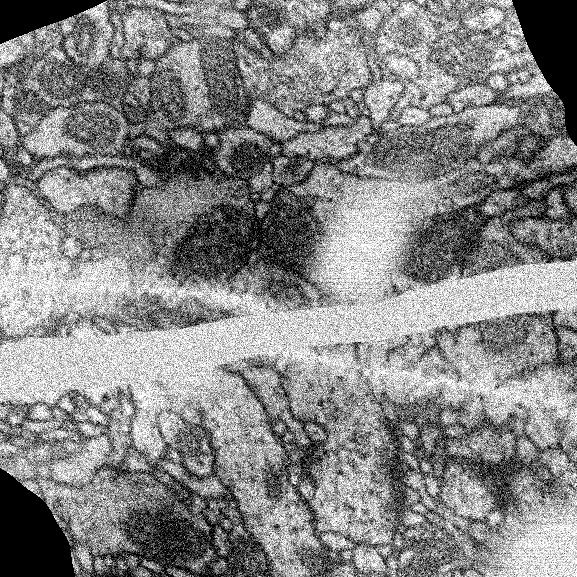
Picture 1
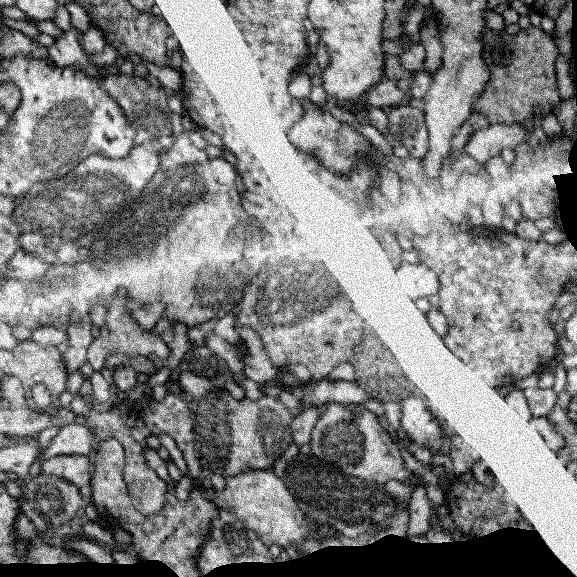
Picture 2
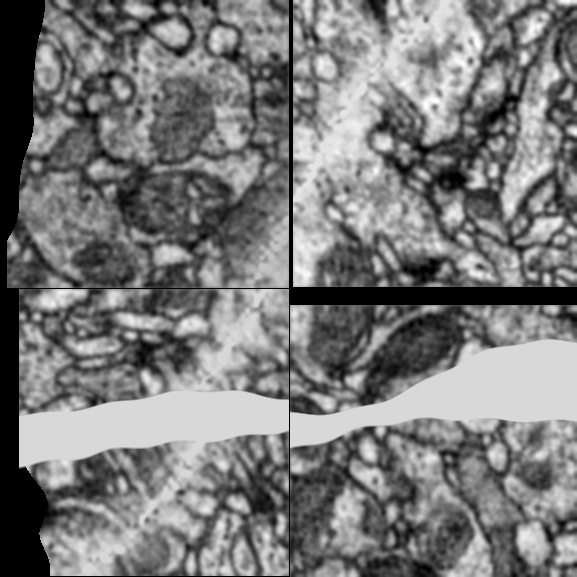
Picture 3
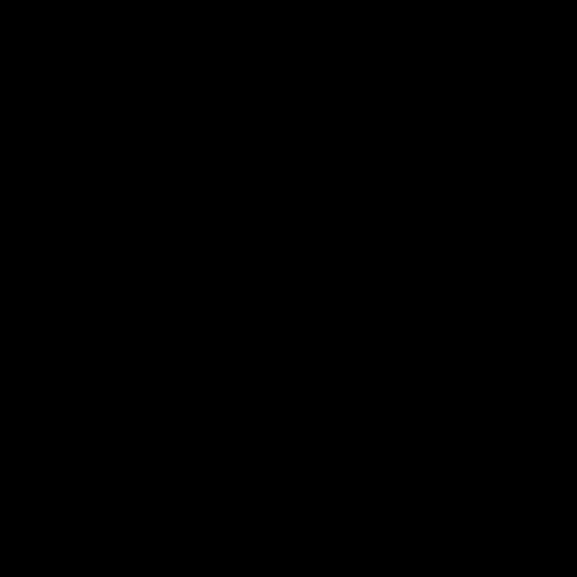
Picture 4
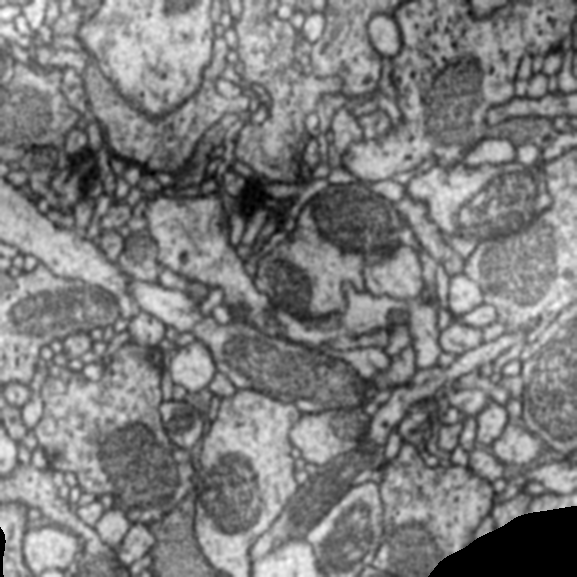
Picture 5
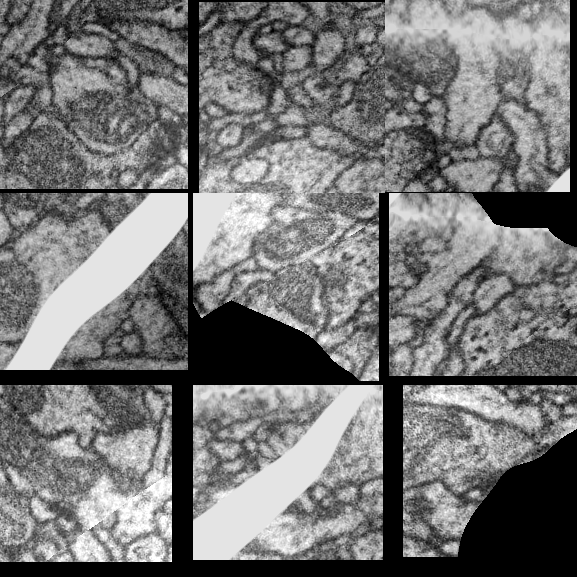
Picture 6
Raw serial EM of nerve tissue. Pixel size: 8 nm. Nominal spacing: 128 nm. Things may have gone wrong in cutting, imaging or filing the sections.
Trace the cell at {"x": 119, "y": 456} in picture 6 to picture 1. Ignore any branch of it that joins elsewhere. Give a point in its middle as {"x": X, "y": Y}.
{"x": 341, "y": 142}

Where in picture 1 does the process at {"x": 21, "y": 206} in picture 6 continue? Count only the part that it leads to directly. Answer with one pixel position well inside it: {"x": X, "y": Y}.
{"x": 70, "y": 247}

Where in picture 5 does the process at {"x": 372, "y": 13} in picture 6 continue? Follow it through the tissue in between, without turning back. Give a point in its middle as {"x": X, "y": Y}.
{"x": 491, "y": 333}

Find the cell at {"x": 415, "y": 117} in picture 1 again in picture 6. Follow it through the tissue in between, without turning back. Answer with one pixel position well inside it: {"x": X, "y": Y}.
{"x": 22, "y": 121}

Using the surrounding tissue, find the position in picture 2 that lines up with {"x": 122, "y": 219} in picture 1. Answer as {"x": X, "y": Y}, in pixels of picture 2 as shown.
{"x": 358, "y": 357}

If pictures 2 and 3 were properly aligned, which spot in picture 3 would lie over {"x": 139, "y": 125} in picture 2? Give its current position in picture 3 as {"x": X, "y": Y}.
{"x": 258, "y": 126}

